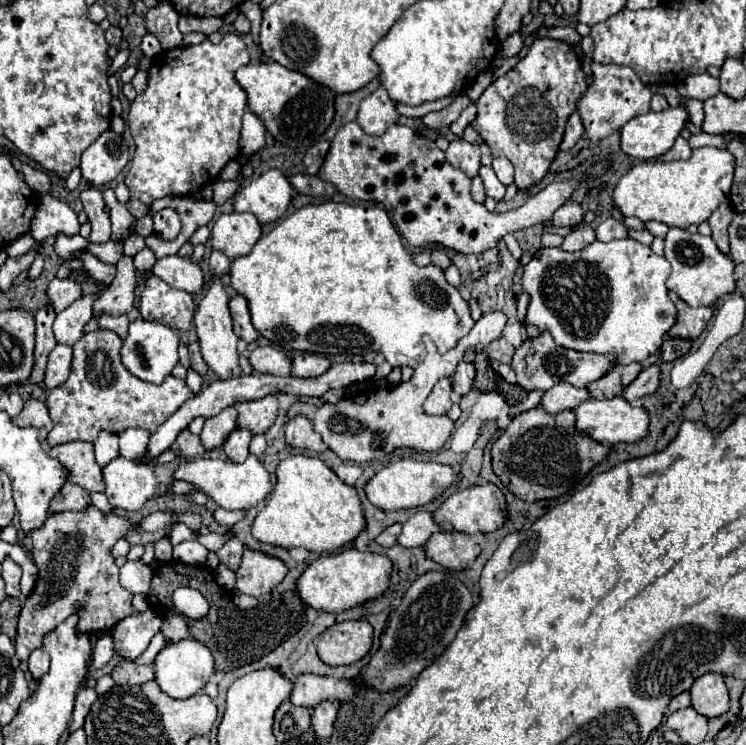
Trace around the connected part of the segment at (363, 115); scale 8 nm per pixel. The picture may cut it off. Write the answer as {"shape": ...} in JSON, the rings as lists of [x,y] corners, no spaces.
{"shape":[[[377,88],[371,96],[367,96],[357,114],[357,122],[365,130],[365,134],[371,136],[381,136],[391,124],[395,124],[399,118],[395,110],[395,102],[389,98],[385,88]]]}

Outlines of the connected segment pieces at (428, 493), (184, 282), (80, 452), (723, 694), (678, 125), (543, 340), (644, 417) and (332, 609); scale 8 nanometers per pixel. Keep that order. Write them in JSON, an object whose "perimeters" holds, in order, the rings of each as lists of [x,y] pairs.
{"perimeters":[[[[399,460],[395,464],[389,464],[381,472],[377,472],[365,486],[365,492],[377,508],[385,510],[399,510],[399,508],[417,508],[423,504],[429,504],[431,500],[439,498],[449,486],[459,482],[463,476],[459,470],[447,464],[439,462],[419,462],[419,460]]],[[[165,256],[157,260],[153,266],[153,274],[159,276],[169,286],[175,286],[191,294],[199,294],[205,284],[201,266],[195,264],[191,258],[181,256]]],[[[67,442],[49,450],[51,458],[57,458],[69,472],[67,480],[85,488],[87,492],[103,492],[105,482],[101,480],[101,466],[95,462],[91,442]]],[[[709,672],[699,676],[689,692],[693,702],[691,706],[707,718],[723,716],[729,710],[729,692],[721,674]]],[[[685,106],[637,116],[621,128],[621,150],[637,162],[661,156],[673,146],[687,120]]],[[[549,332],[541,334],[535,340],[523,342],[513,356],[511,368],[517,374],[517,382],[525,390],[549,390],[559,382],[569,382],[575,388],[585,388],[589,382],[603,378],[605,374],[611,372],[615,366],[615,356],[613,354],[587,354],[587,352],[577,352],[569,348],[561,348],[553,342],[553,336]]],[[[615,396],[611,400],[597,400],[597,398],[589,398],[585,400],[579,408],[575,408],[575,416],[577,416],[577,430],[581,434],[591,436],[597,442],[603,444],[619,444],[619,442],[637,442],[641,438],[645,438],[649,434],[649,414],[643,406],[633,406],[629,404],[623,396]]],[[[347,548],[339,554],[327,554],[311,562],[297,580],[297,592],[311,608],[329,614],[341,614],[349,608],[369,602],[371,598],[383,596],[383,592],[389,588],[391,570],[393,564],[387,556]]]]}

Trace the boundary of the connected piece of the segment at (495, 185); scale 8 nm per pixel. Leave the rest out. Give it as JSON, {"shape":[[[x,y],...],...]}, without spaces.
{"shape":[[[481,166],[479,176],[481,176],[483,184],[485,184],[485,192],[487,192],[487,196],[491,196],[491,198],[497,200],[497,202],[503,200],[505,186],[499,182],[499,178],[497,178],[495,172],[493,172],[493,168],[491,168],[491,166]]]}

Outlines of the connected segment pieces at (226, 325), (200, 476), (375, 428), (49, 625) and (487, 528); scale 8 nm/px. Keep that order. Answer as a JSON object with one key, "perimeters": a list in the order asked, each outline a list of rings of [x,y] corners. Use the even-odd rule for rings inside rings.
{"perimeters":[[[[213,276],[211,288],[205,294],[205,298],[199,302],[197,312],[195,312],[195,328],[197,328],[197,336],[199,336],[199,342],[201,342],[203,360],[207,362],[207,366],[221,380],[227,380],[227,378],[233,378],[233,376],[241,376],[239,356],[237,356],[237,342],[239,342],[239,338],[233,334],[233,324],[231,324],[231,314],[229,314],[227,302],[229,302],[229,298],[225,294],[225,288],[223,288],[221,280]]],[[[253,454],[241,464],[231,462],[231,460],[211,460],[211,458],[183,460],[181,466],[175,470],[175,478],[195,484],[201,492],[205,492],[209,498],[213,498],[219,508],[225,508],[225,510],[253,508],[259,502],[263,502],[265,496],[271,492],[269,472],[265,470],[263,462]]],[[[501,312],[485,314],[481,316],[473,330],[463,336],[455,348],[451,348],[445,354],[439,354],[435,344],[427,344],[427,356],[425,360],[415,368],[415,374],[411,376],[409,382],[401,382],[397,386],[379,388],[375,390],[375,396],[357,396],[357,398],[345,398],[339,404],[323,404],[317,414],[315,414],[315,432],[321,434],[323,442],[341,458],[341,460],[351,460],[351,462],[369,462],[373,458],[381,458],[383,454],[393,452],[395,448],[413,448],[413,450],[441,450],[451,436],[453,430],[453,420],[447,416],[429,416],[423,412],[423,400],[431,394],[433,386],[437,384],[439,378],[451,378],[455,374],[455,366],[463,360],[463,354],[481,344],[487,346],[489,342],[501,338],[503,326],[507,322],[507,316]],[[349,422],[355,422],[357,428],[349,428]]],[[[87,506],[79,512],[57,512],[49,514],[45,524],[31,532],[33,536],[33,560],[39,568],[39,580],[33,594],[25,600],[19,628],[17,628],[17,658],[27,660],[31,650],[41,648],[43,636],[51,632],[61,620],[73,614],[75,604],[83,602],[85,612],[79,616],[81,632],[109,630],[117,622],[133,614],[133,594],[119,584],[119,568],[111,556],[113,544],[123,538],[129,530],[141,528],[143,532],[155,532],[169,528],[171,524],[183,522],[189,528],[201,528],[203,518],[197,512],[167,512],[157,510],[145,516],[141,522],[133,524],[129,518],[117,516],[115,512],[105,514],[97,506]]],[[[483,482],[477,484],[473,488],[455,492],[453,496],[449,496],[447,500],[443,500],[443,504],[439,506],[439,510],[433,514],[437,524],[441,524],[445,530],[449,532],[463,532],[463,534],[475,534],[475,532],[495,532],[499,530],[505,520],[505,496],[503,492],[491,484],[491,482]],[[499,502],[499,504],[497,504]],[[499,506],[499,508],[497,508]]]]}

